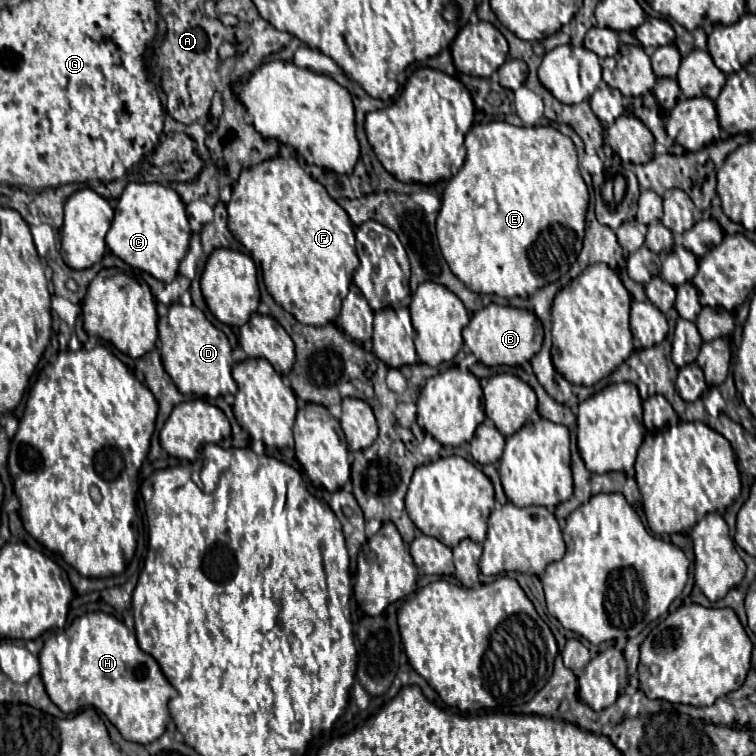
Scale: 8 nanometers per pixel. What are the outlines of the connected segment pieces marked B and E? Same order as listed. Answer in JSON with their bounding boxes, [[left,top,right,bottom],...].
[[462,305,544,367],[436,121,590,299]]

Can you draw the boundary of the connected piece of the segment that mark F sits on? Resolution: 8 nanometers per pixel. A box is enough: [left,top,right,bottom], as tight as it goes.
[226,153,360,325]

